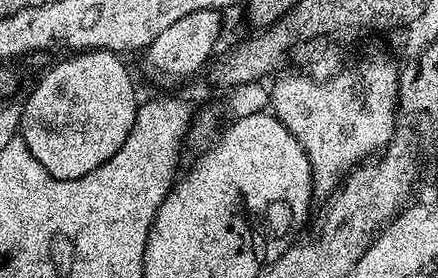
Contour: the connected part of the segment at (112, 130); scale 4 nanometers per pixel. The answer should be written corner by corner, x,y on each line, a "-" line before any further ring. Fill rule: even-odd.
84,50
72,53
71,58
51,66
39,78
39,83
31,90
31,95
23,102
19,121
18,137
29,148
41,168
57,180
73,180
92,174
105,160
109,160
125,144
135,123
135,86
131,74
120,55
113,50

